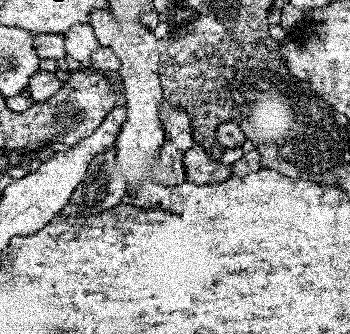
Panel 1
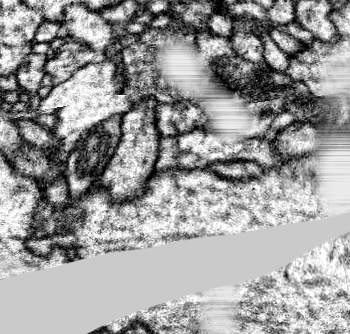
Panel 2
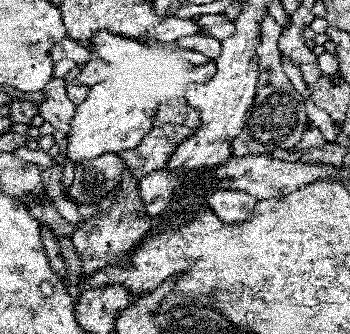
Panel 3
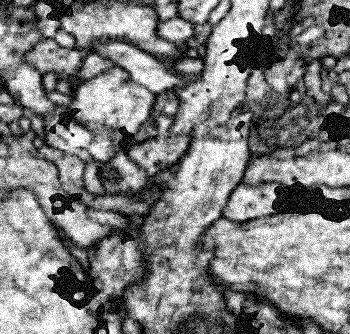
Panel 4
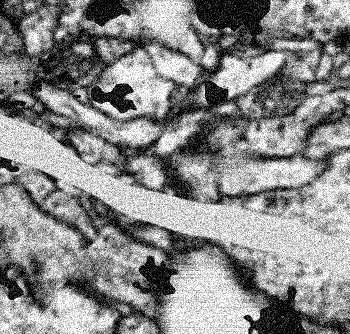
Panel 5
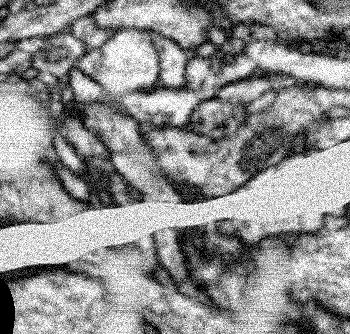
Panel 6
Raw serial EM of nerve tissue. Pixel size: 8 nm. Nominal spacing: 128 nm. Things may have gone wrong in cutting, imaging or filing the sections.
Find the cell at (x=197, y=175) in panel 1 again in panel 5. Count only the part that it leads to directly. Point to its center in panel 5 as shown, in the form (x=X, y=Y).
(x=294, y=171)

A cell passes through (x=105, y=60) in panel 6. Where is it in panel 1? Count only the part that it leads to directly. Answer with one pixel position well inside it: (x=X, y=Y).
(x=27, y=205)

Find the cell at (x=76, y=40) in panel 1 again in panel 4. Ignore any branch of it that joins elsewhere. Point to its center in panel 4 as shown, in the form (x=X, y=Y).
(x=148, y=70)

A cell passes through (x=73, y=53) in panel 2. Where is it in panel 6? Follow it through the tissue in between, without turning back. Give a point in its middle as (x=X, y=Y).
(x=85, y=28)

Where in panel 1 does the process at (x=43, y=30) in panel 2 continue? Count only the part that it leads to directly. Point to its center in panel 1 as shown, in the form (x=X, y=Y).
(x=46, y=47)

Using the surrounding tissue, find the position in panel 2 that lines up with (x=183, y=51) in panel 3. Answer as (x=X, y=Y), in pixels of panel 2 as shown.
(x=162, y=24)

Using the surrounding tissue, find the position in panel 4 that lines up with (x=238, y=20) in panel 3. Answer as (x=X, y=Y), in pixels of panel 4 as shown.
(x=226, y=21)

